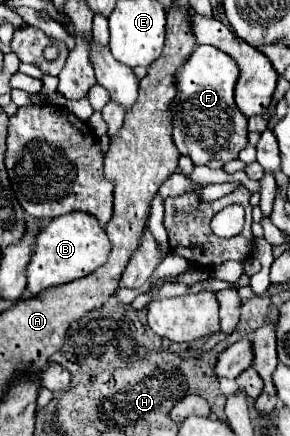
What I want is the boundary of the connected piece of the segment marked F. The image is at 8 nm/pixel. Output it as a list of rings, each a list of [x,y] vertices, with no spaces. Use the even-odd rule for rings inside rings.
[[[199,45],[193,55],[183,63],[177,73],[179,91],[173,99],[173,139],[181,155],[189,155],[195,165],[205,165],[207,161],[233,161],[239,151],[247,145],[247,117],[239,111],[233,101],[233,89],[239,79],[239,65],[221,49],[213,45]]]

